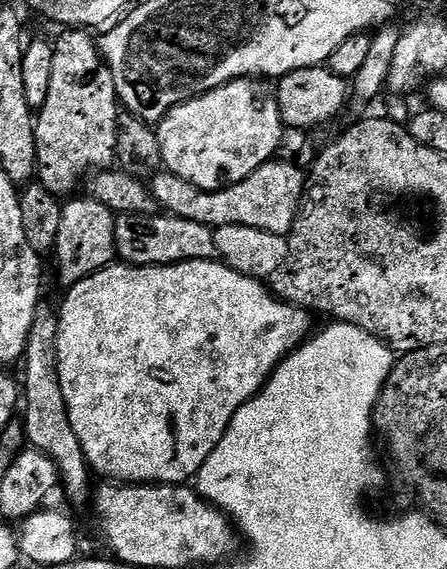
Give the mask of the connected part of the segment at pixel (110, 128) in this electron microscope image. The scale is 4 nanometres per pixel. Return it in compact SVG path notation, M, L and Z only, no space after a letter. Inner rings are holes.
M81 28L59 32L62 33L52 40L54 53L48 98L44 98L44 106L37 109L34 133L38 151L37 179L55 196L66 198L81 182L82 175L84 180L91 170L109 168L115 163L120 101L99 41Z

